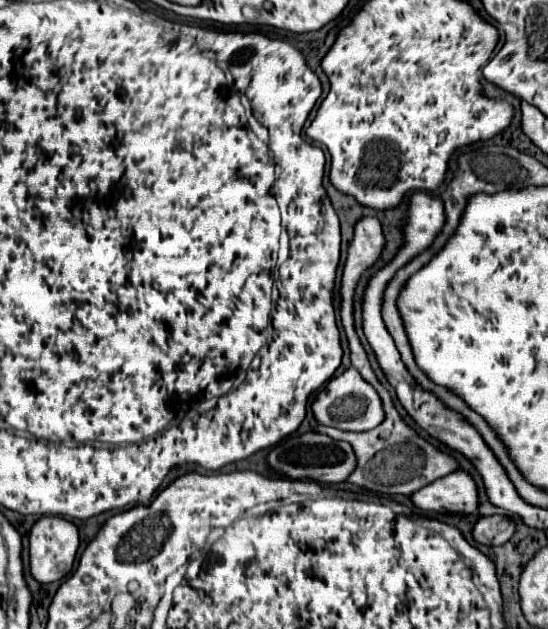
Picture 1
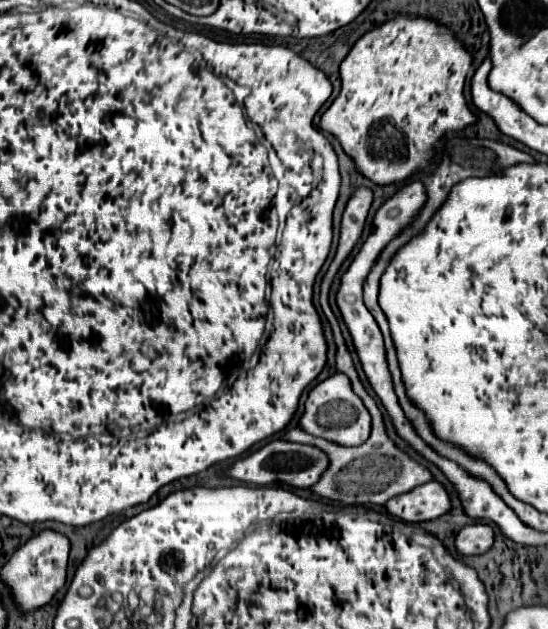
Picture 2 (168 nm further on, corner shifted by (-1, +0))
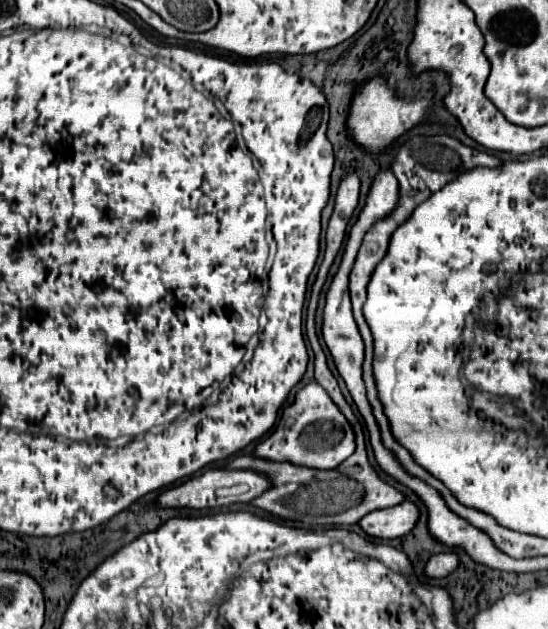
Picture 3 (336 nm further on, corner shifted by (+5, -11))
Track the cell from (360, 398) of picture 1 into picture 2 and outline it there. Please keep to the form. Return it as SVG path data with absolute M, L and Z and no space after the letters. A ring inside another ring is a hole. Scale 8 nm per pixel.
M337 372L311 388L305 402L301 428L313 436L321 436L345 446L359 446L371 434L371 414L367 412L363 400L353 392L351 380L343 372Z

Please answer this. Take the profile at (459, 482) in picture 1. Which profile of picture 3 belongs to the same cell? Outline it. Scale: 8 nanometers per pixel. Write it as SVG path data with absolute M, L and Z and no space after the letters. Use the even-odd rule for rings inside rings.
M403 501L389 509L379 509L373 513L367 513L363 519L357 521L357 525L369 535L377 539L397 539L407 535L415 523L417 523L419 511L411 501Z

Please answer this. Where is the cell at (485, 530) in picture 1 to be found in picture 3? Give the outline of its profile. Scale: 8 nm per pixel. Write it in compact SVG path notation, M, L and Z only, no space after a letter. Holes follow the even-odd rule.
M439 553L439 555L433 555L427 561L427 565L425 565L425 577L431 577L431 579L447 577L457 565L459 565L459 559L457 559L455 553Z

